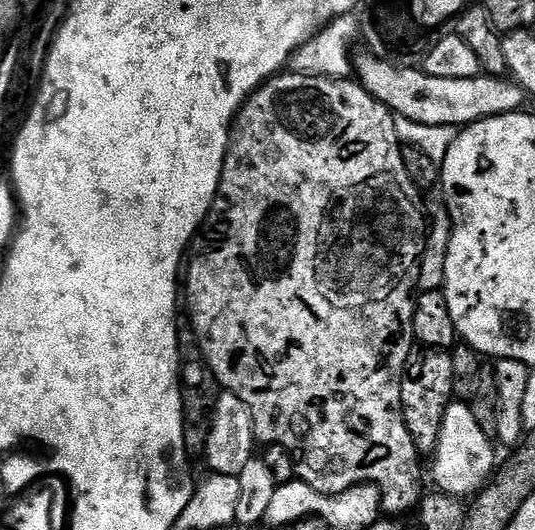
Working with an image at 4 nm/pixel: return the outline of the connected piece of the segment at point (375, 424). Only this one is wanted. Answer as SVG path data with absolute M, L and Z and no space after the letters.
M292 70L284 74L278 74L265 81L261 87L256 88L249 99L241 105L237 111L237 117L233 120L233 127L229 130L229 145L225 151L225 161L221 171L221 181L217 187L217 196L213 200L213 205L208 216L205 217L204 225L200 232L193 237L191 245L191 255L187 260L187 272L189 268L189 277L184 277L183 292L189 295L189 316L193 319L193 332L197 335L197 344L201 347L200 359L206 368L213 371L213 377L216 378L218 385L224 391L235 394L242 402L249 407L249 413L253 419L253 434L258 441L262 440L262 445L268 446L278 444L285 447L295 457L295 476L296 479L304 480L315 490L323 494L335 494L348 488L353 488L357 484L374 484L381 492L381 506L386 513L389 512L409 512L418 507L423 499L421 492L421 460L422 457L417 451L415 442L407 430L407 422L403 418L401 409L401 379L405 373L405 364L409 357L415 351L415 341L413 339L413 302L415 299L415 289L417 288L417 267L421 265L421 251L425 248L425 238L427 235L427 216L423 211L423 204L417 201L419 189L412 184L408 177L407 169L403 164L403 154L401 153L402 142L397 136L394 113L390 112L389 107L381 104L375 97L368 92L364 86L356 79L333 79L323 75L305 75L301 72Z

